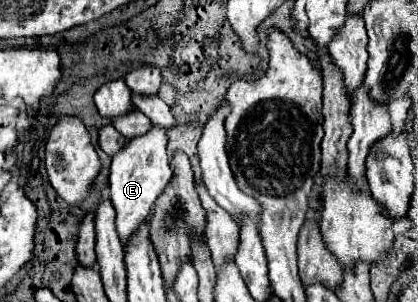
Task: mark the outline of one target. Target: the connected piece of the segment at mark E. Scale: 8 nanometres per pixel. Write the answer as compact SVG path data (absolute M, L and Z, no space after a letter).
M152 126L146 134L128 138L124 148L120 148L112 156L110 200L116 208L116 228L122 244L126 244L128 236L144 222L144 218L152 210L152 204L156 202L156 196L160 196L160 192L164 190L164 184L168 184L168 180L172 178L166 146L168 146L168 136L164 128Z

